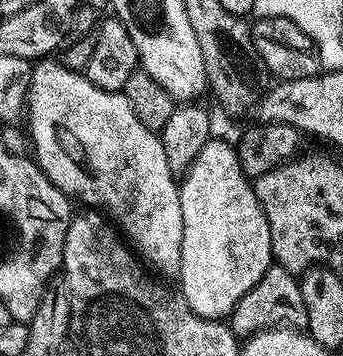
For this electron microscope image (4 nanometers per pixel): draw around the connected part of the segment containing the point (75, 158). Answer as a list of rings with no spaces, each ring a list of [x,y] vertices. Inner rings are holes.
[[[48,57],[31,68],[28,110],[31,137],[35,141],[33,158],[47,174],[47,180],[72,200],[80,199],[83,202],[80,204],[110,216],[148,268],[156,267],[160,276],[178,276],[183,240],[179,183],[169,169],[169,161],[165,161],[165,149],[158,134],[145,129],[145,125],[137,121],[137,113],[133,113],[127,98],[120,92],[106,91],[93,85],[86,74],[71,71],[62,62]]]

